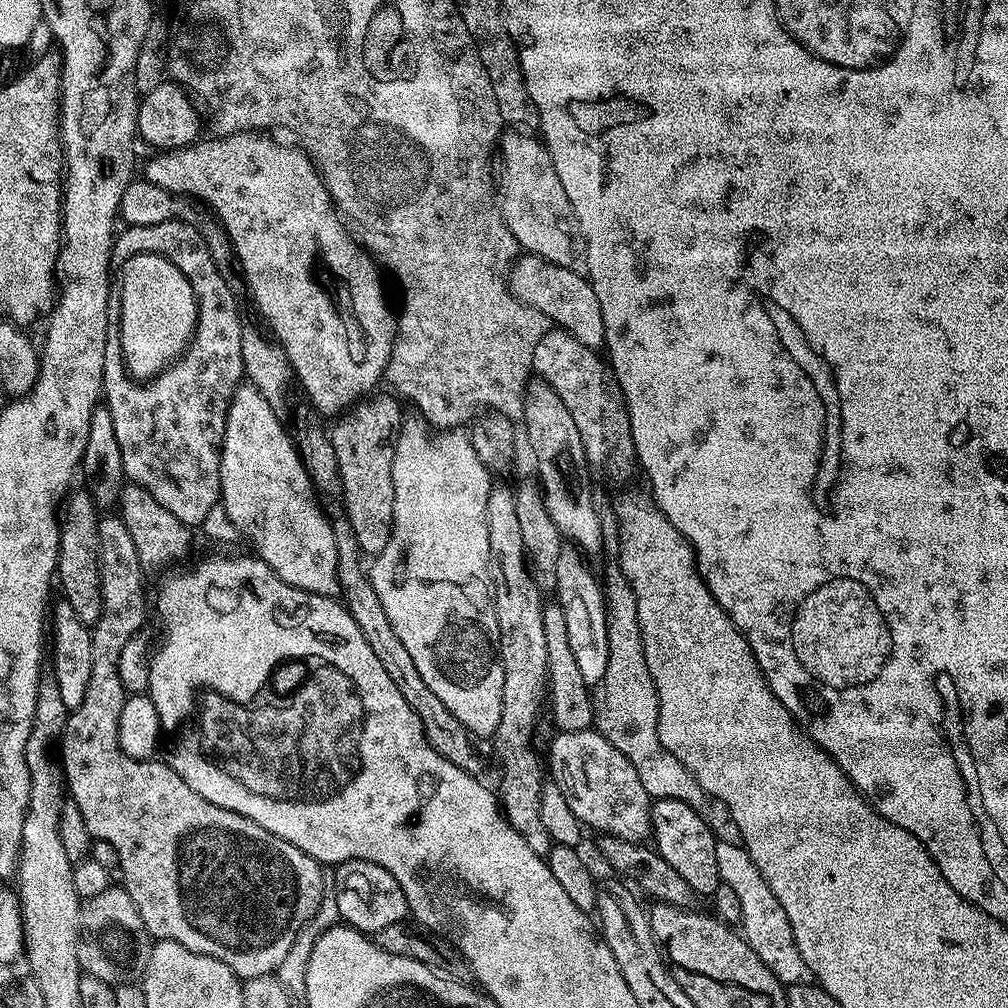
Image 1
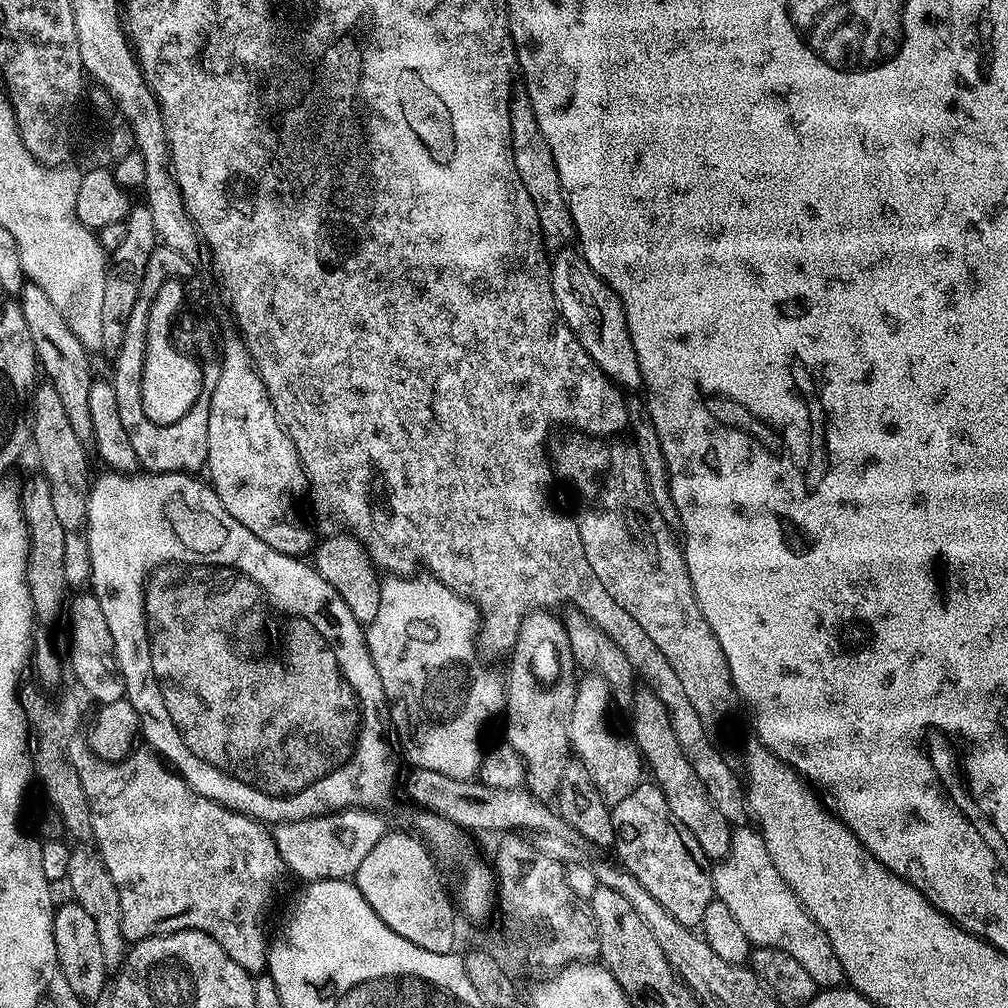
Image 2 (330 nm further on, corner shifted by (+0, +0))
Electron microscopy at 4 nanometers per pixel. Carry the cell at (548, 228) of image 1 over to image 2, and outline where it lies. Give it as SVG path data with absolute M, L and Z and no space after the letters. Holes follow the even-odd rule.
M565 250L551 261L552 289L560 317L570 326L578 342L590 354L590 358L617 388L639 389L644 383L638 366L638 354L634 354L634 342L626 326L626 314L618 294L584 261L576 250Z

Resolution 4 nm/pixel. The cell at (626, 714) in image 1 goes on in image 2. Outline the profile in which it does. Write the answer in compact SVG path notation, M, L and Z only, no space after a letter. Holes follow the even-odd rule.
M737 827L732 833L732 851L728 853L728 859L719 861L711 869L711 874L715 899L726 902L726 907L733 912L734 919L742 925L749 942L754 946L786 950L790 958L798 958L798 962L806 966L810 978L814 978L817 989L838 988L845 983L842 962L838 962L838 954L834 954L830 946L830 938L826 938L822 926L814 922L814 918L804 908L804 903L796 897L786 878L782 878L782 874L778 872L778 866L774 866L774 858L770 858L770 850L766 850L764 835L760 831L755 827Z

